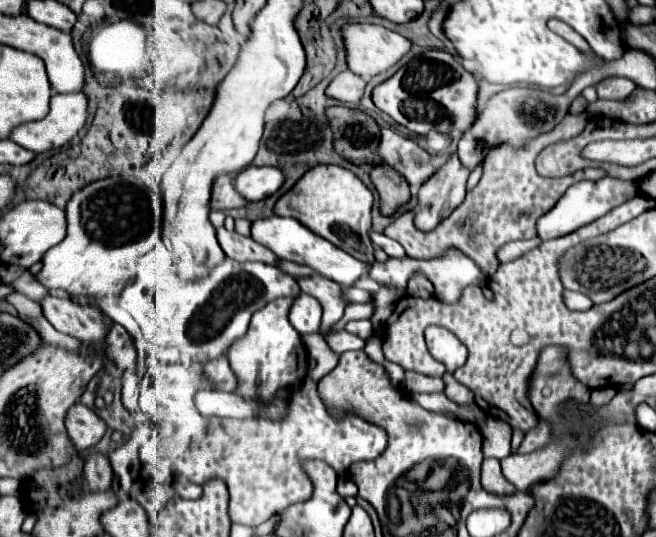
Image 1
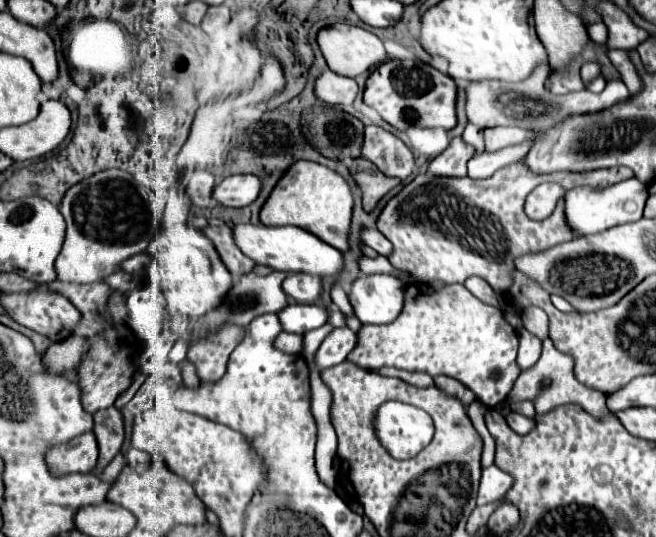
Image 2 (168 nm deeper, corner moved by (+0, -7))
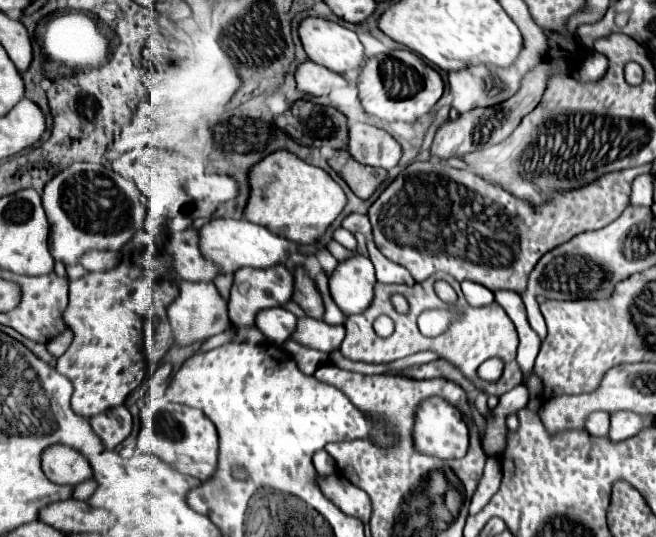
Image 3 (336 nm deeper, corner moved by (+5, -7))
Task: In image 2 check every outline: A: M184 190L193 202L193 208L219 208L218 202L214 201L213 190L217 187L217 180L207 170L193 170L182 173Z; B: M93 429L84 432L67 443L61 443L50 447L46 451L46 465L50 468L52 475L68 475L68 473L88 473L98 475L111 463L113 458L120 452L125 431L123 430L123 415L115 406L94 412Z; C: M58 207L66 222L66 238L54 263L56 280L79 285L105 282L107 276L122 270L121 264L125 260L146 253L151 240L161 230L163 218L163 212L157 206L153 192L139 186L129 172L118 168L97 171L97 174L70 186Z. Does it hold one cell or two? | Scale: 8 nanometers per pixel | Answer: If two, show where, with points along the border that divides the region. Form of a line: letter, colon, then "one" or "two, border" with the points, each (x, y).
A: one
B: two, border (92, 431), (98, 450), (97, 461), (91, 471), (92, 473)
C: one

